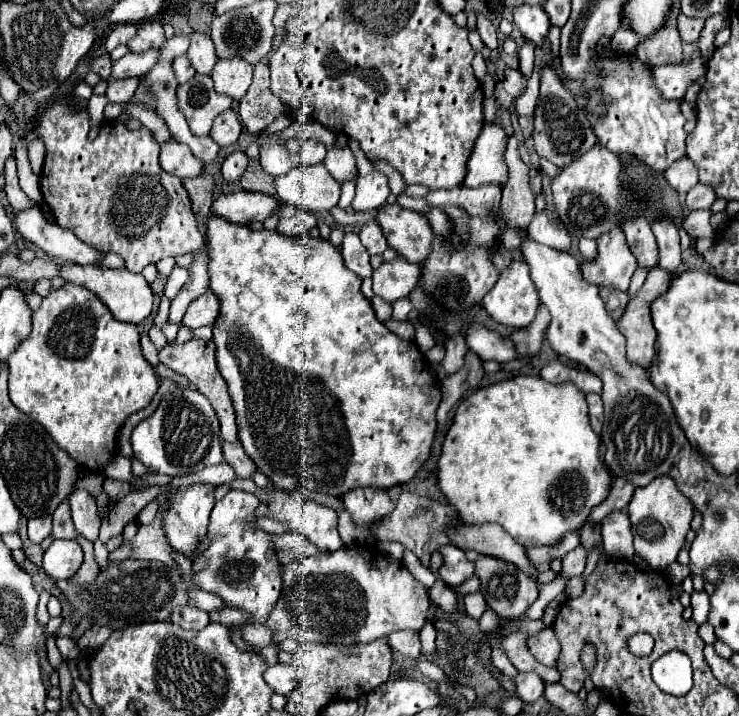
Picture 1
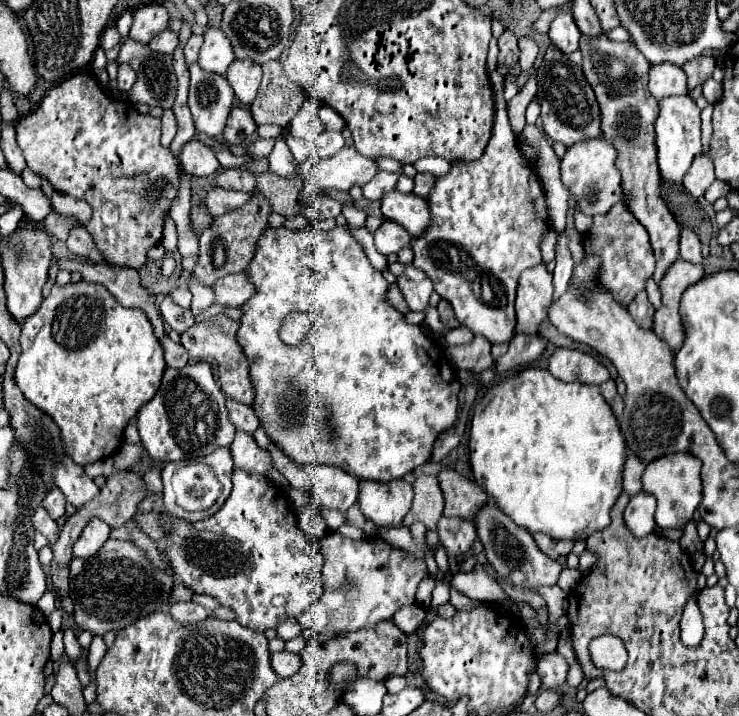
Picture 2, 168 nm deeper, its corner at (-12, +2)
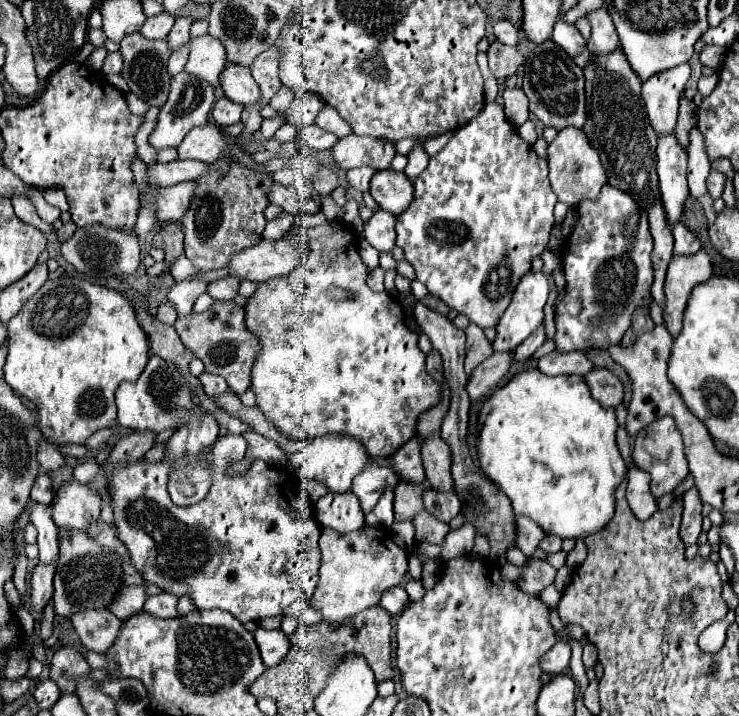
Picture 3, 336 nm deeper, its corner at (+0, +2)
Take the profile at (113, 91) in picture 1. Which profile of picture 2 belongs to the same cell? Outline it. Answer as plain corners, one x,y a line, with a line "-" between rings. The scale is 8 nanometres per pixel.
120,63
120,65
118,65
118,89
126,93
126,91
132,89
134,81
136,81
134,69
132,69
128,63

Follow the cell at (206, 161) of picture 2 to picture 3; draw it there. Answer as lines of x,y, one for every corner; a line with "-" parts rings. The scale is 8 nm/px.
204,125
192,129
184,141
178,145
178,159
196,159
204,163
214,163
226,141
216,125

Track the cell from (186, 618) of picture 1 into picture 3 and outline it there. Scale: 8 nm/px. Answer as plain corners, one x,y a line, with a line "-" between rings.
160,593
160,595
148,597
144,603
144,611
152,613
156,617
164,617
164,619
178,617
178,597
170,595
170,593

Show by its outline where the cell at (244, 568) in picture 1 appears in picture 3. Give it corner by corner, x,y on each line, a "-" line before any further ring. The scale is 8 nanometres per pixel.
224,435
224,437
218,437
216,441
216,447
212,447
210,451
210,459
212,459
212,467
214,467
214,483
210,487
210,493
208,493
208,499
192,505
192,507
178,507
170,501
168,497
168,491
166,491
166,481
168,481
168,469
170,469
170,463
168,461
160,461
156,465
152,463
146,463
146,461
138,461
138,463
130,463
130,465
116,465
110,473
110,481
112,481
112,505
114,505
114,517
116,517
116,531
120,533
120,539
124,541
124,545
128,547
130,551
130,557
132,557
132,565
142,573
144,581
146,583
154,583
158,585
160,589
164,589
166,593
172,593
172,595
188,595
198,609
222,609
222,611
228,611
232,613
238,621
242,623
248,623
248,621
262,621
266,617
276,617
276,615
282,615
286,607
290,607
292,603
296,603
298,599
310,599
316,585
318,585
318,569
320,569
320,549
318,549
318,537
320,537
320,527
316,531
316,521
312,517
312,505
306,503
308,497
302,493
302,487
288,487
288,485
294,485
292,481
296,481
296,485
302,485
300,477
294,477
294,475
288,475
288,471
284,473
282,469
274,469
270,465
266,465
264,461
254,461
250,465
250,469
246,473
240,473
240,475
230,475
228,473
228,467
232,463
238,463
244,459
244,453
246,453
246,441
244,437
240,435

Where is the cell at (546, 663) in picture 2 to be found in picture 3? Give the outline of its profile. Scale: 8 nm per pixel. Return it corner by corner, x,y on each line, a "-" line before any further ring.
556,643
540,659
540,669
546,675
558,675
568,667
568,659
570,659
570,645
568,643

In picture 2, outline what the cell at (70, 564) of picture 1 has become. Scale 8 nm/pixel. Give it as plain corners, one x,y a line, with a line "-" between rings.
94,517
92,521
88,521
80,539
74,545
74,557
82,557
82,559
94,557
102,547
102,543
108,539
108,533
110,533
110,527
102,519

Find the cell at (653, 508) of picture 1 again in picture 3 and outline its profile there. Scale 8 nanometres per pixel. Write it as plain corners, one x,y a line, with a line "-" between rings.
662,417
654,421
652,427
648,427
644,433
636,437
632,459
640,471
650,475
650,491
656,499
676,491
676,487
680,487
680,483
684,483
684,479
688,477
688,461
684,455
682,435
676,429
676,423
672,417

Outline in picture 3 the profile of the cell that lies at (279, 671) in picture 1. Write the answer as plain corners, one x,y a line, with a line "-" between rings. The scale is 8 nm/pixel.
258,629
254,633
254,639
258,643
258,649
260,649
260,655
262,655
262,661
264,665
270,669
278,663
284,661
288,649
290,649
290,643
286,639
286,635
276,629
276,631
266,631
266,629

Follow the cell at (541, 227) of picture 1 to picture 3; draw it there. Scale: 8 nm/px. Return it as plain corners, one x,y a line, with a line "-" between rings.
540,325
540,327
512,353
514,361
524,361
524,359
532,357
532,355
536,353
536,349
538,349
544,341
546,341
546,331
544,331
544,325

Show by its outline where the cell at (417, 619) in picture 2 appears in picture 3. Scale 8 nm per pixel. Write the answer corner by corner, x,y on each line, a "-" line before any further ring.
396,587
396,589
388,589
388,593
384,593
384,599
380,601
380,605
390,613
390,615
400,615
406,605
408,605
408,593
404,587

